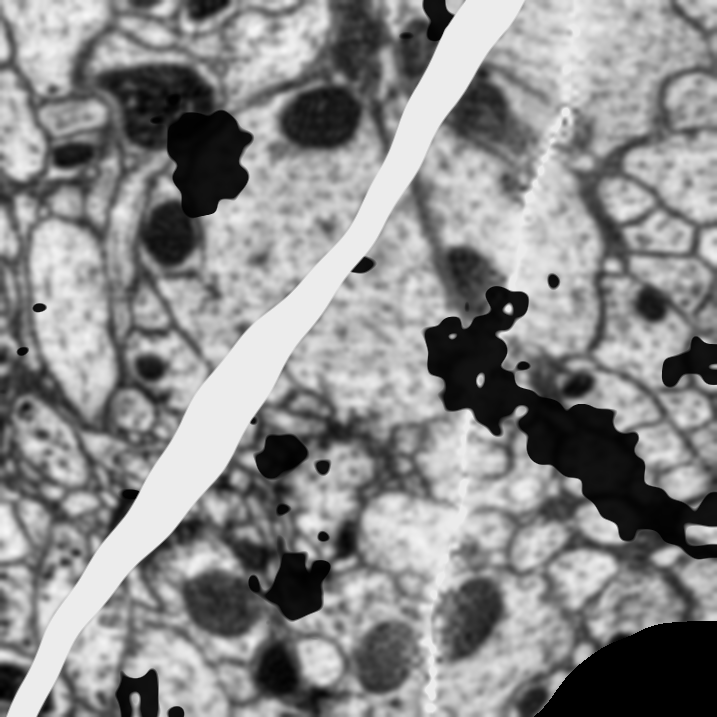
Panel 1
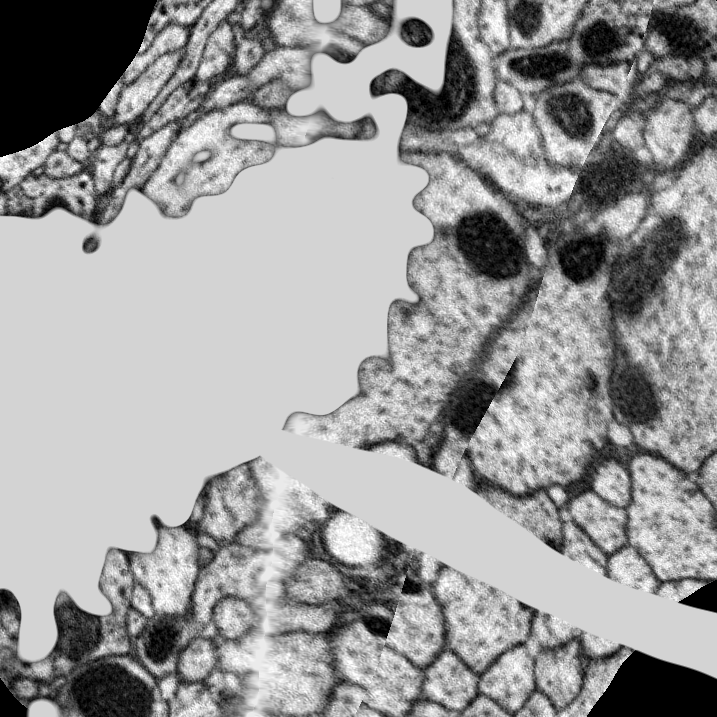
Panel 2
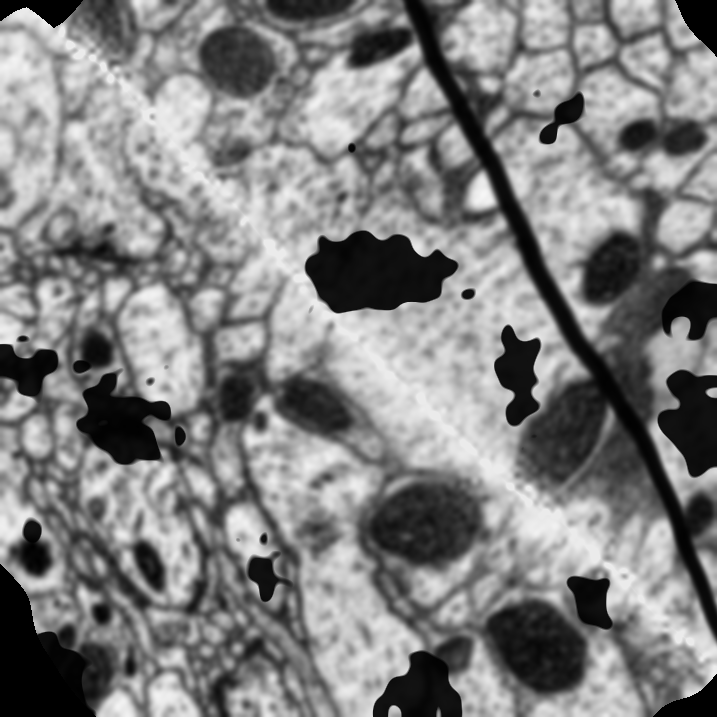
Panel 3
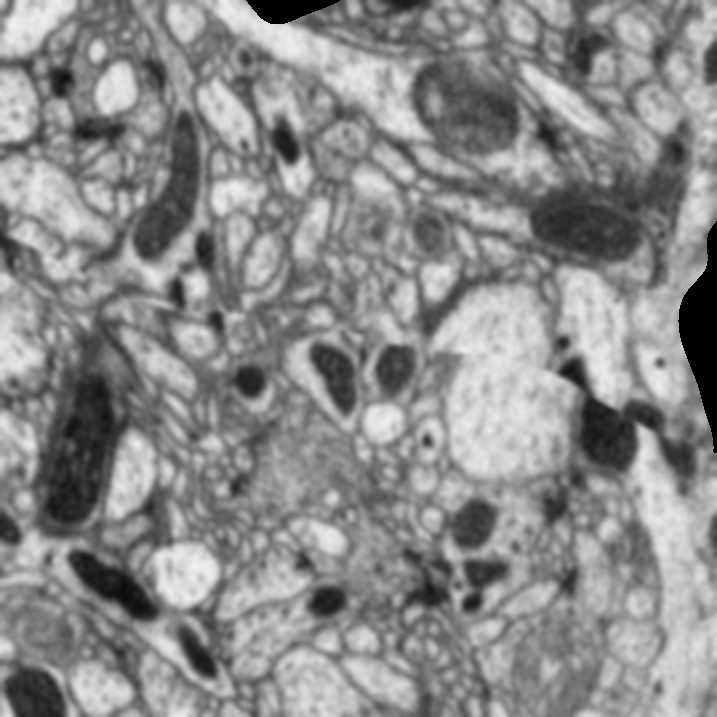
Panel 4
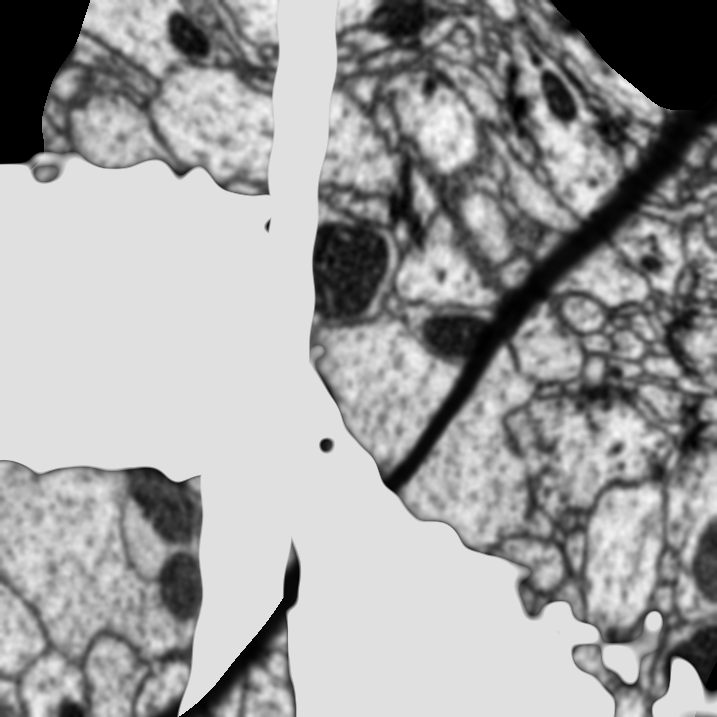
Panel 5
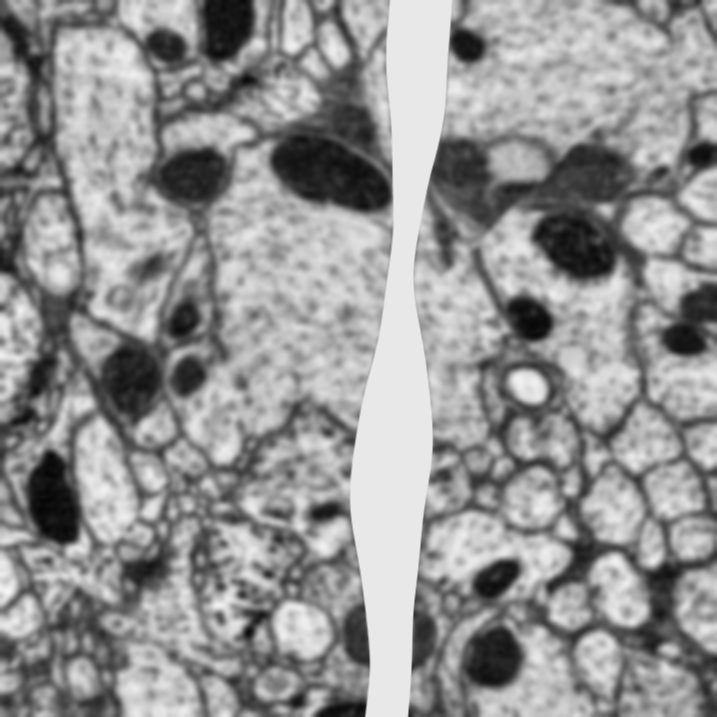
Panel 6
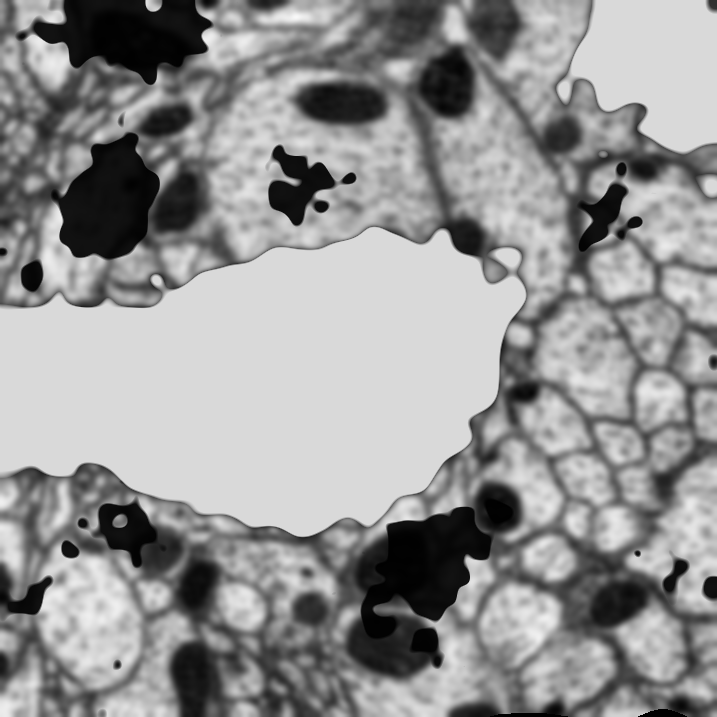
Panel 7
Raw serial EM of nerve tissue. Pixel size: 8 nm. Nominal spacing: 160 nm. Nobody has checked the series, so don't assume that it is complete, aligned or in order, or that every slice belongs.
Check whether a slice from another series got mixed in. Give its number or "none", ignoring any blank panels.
4

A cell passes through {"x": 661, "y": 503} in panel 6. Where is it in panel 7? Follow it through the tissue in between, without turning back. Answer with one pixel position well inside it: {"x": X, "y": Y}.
{"x": 586, "y": 477}

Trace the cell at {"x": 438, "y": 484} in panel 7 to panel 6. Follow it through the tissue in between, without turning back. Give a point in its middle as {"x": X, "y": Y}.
{"x": 534, "y": 497}

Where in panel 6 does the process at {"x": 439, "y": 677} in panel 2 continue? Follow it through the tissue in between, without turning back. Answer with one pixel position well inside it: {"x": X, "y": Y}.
{"x": 708, "y": 443}

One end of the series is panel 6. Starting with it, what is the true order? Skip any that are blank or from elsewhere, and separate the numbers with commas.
6, 3, 5, 1, 2, 7

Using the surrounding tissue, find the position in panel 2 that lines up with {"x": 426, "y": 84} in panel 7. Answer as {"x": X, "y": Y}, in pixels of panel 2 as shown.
{"x": 573, "y": 210}

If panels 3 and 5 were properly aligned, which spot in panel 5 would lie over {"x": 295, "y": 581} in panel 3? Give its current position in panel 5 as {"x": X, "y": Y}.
{"x": 411, "y": 160}

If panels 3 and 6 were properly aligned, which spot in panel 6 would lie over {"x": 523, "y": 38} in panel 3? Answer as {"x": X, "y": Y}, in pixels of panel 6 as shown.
{"x": 632, "y": 480}

